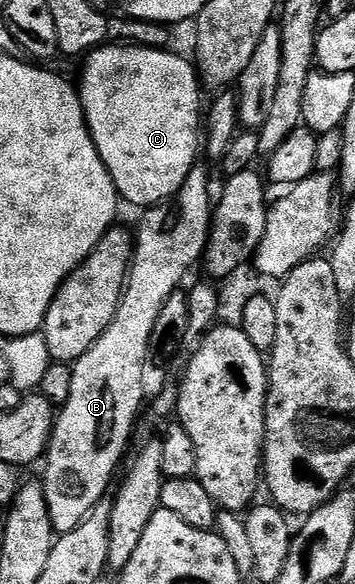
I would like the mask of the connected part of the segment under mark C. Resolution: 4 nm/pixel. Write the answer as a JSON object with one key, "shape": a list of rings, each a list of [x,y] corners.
{"shape":[[[102,45],[89,52],[84,60],[85,72],[79,82],[81,104],[95,149],[99,149],[103,165],[107,165],[107,173],[111,173],[118,196],[140,209],[170,202],[187,181],[191,169],[198,166],[197,150],[203,147],[203,83],[198,68],[190,60],[189,64],[183,56],[171,52],[150,47]]]}

